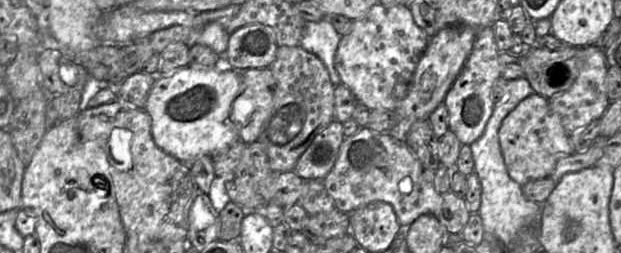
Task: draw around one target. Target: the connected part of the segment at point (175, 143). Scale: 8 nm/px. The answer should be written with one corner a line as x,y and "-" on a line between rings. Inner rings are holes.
184,67
170,75
157,76
144,108
151,117
154,143
183,164
192,164
201,156
212,156
228,149
239,140
231,113
240,88
240,72
234,69

